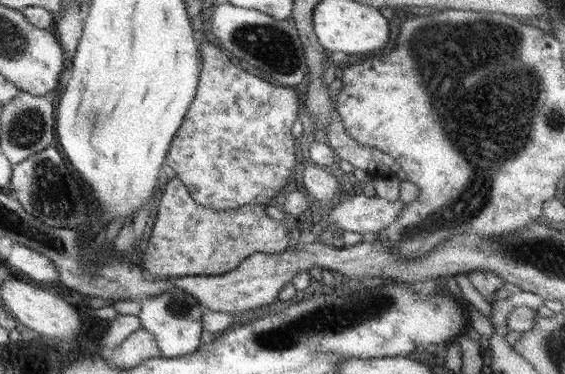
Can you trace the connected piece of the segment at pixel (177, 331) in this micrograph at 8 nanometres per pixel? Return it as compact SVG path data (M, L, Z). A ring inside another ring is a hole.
M171 287L155 297L140 299L139 305L143 311L137 315L140 327L143 327L147 333L151 333L163 358L181 357L193 353L199 347L202 307L195 301L195 297L191 297L181 289Z

